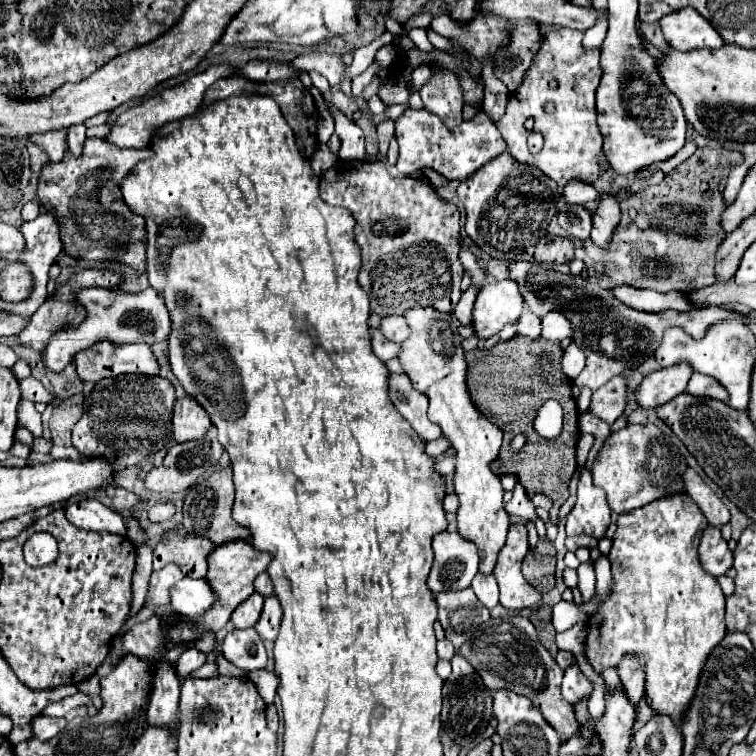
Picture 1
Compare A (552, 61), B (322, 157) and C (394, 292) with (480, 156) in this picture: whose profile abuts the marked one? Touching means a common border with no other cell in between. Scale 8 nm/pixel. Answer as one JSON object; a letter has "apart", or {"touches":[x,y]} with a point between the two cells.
{"A":{"touches":[500,135]},"B":"apart","C":{"touches":[406,175]}}

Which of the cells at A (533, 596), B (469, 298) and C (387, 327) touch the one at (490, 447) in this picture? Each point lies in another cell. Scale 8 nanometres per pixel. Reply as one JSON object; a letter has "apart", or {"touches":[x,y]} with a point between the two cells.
{"A":{"touches":[501,547]},"B":{"touches":[454,318]},"C":{"touches":[408,329]}}

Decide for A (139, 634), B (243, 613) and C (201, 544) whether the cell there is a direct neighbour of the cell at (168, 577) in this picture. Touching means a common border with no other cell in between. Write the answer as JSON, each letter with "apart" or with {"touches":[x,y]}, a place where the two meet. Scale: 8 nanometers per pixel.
{"A":{"touches":[139,622]},"B":"apart","C":{"touches":[172,562]}}

